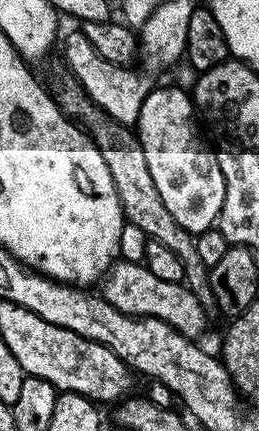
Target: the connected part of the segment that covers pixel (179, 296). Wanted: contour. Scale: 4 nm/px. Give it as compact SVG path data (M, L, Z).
M120 259L112 264L111 269L102 277L101 295L117 310L127 316L152 316L169 326L173 326L182 336L199 338L209 320L208 313L204 312L201 302L183 284L161 282L161 278L149 274L149 270L141 262L135 264L131 260Z

